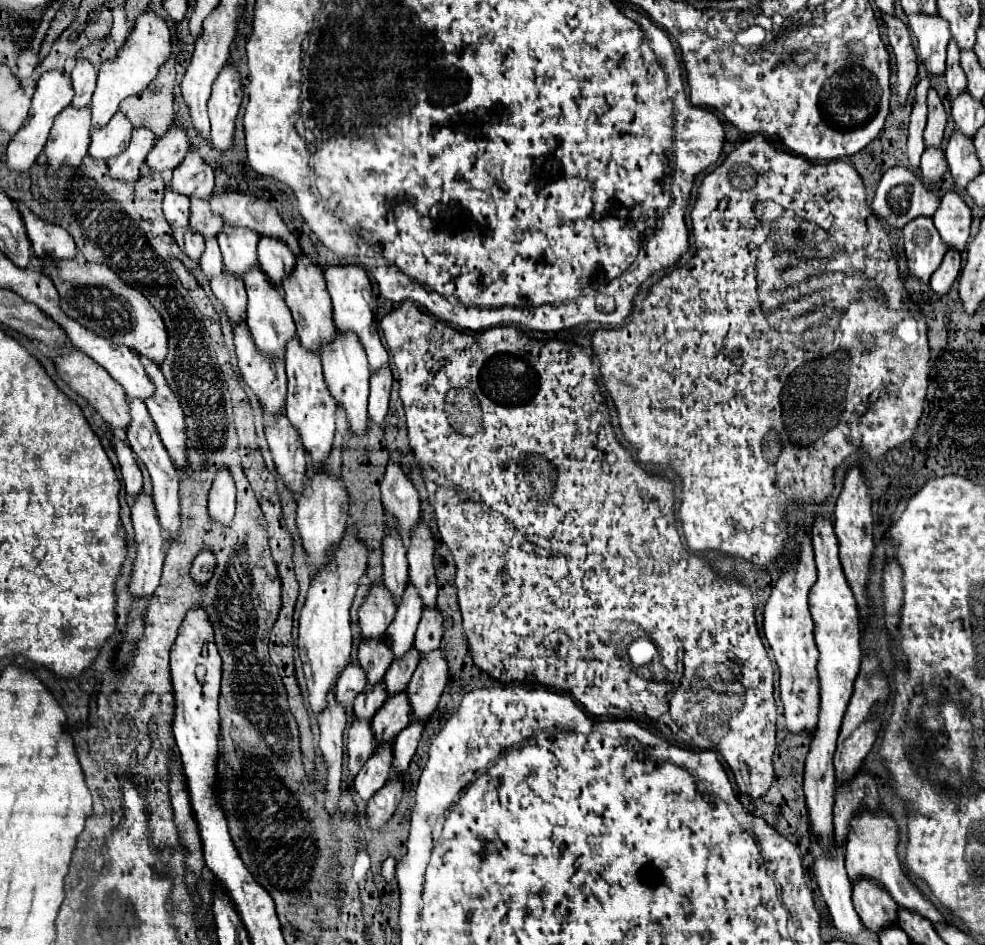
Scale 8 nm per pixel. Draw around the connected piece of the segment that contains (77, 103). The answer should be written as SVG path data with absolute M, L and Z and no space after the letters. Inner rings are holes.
M77 60L77 66L71 72L71 82L73 82L73 108L83 108L89 104L91 100L91 92L95 90L95 80L97 80L97 72L95 68L87 62L87 60Z

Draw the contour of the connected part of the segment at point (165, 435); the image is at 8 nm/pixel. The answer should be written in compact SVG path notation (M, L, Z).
M139 356L141 364L149 376L149 380L155 384L153 396L145 400L147 410L157 426L157 432L163 440L163 446L167 448L171 460L175 462L177 468L187 466L187 456L185 456L185 416L179 406L179 400L171 392L171 388L165 382L165 376L161 374L161 368L153 362L147 360L145 356Z

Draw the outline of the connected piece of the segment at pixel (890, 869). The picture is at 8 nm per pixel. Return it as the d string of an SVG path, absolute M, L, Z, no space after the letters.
M863 810L861 816L855 816L855 820L851 820L851 834L849 834L849 844L845 852L845 868L851 882L863 880L863 878L875 880L875 884L879 884L883 890L891 894L897 906L903 906L909 912L915 912L931 920L933 926L945 924L941 912L905 876L901 862L897 858L897 826L883 810L877 810L877 812Z

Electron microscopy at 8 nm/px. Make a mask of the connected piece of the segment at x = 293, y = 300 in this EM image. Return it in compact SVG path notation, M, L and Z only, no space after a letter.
M301 254L299 260L295 262L295 270L291 274L291 280L283 282L283 290L285 290L285 302L287 302L289 310L291 310L295 326L297 326L301 346L305 350L309 350L309 352L319 354L325 344L331 344L331 340L335 340L331 298L327 294L321 268L311 264L311 260L305 254Z

